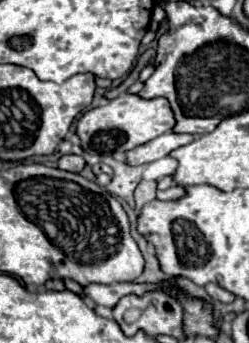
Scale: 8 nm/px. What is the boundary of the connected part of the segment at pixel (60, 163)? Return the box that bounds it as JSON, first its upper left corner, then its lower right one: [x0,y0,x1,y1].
[57,154,85,172]

